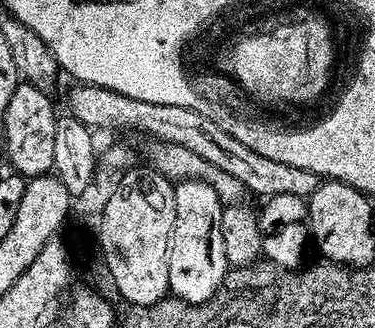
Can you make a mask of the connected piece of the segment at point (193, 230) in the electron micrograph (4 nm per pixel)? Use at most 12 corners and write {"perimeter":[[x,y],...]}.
{"perimeter":[[175,183],[168,289],[208,302],[230,270],[225,203],[210,184]]}

